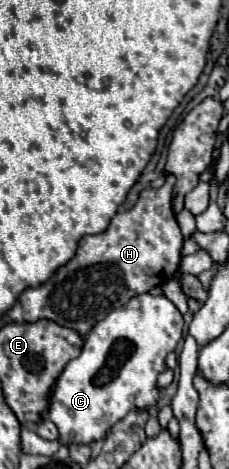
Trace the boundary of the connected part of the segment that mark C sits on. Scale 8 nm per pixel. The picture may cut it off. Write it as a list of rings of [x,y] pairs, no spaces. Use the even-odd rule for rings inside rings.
[[[149,292],[131,298],[125,306],[109,312],[85,338],[85,346],[81,354],[71,360],[63,374],[57,378],[53,388],[53,398],[49,404],[49,418],[55,422],[59,430],[59,440],[69,444],[91,444],[99,438],[105,438],[113,424],[127,416],[133,408],[153,408],[159,398],[159,390],[155,388],[157,376],[165,370],[165,358],[173,352],[183,338],[183,316],[167,300],[163,294],[153,296]]]

